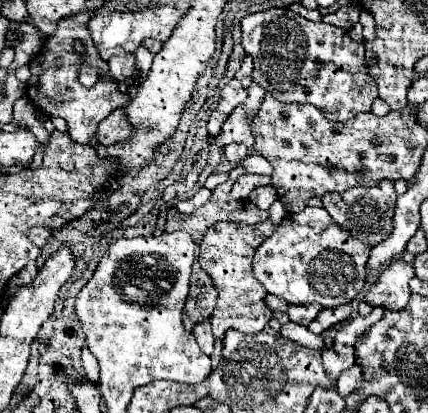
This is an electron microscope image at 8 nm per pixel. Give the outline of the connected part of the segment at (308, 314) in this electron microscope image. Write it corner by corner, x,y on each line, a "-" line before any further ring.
288,305
288,317
290,321
294,323
300,323
300,325
308,325
318,313
320,313
320,305

